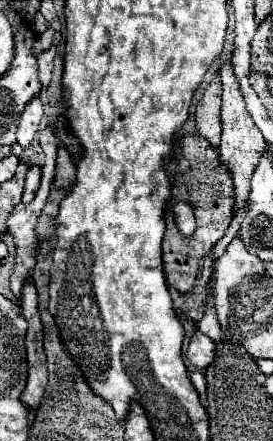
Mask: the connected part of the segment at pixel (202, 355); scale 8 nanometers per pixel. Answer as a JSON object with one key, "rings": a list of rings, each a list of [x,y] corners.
{"rings":[[[196,330],[192,334],[192,338],[190,338],[186,358],[196,368],[206,368],[212,362],[212,358],[214,358],[214,342],[206,334],[202,334],[200,330]]]}

